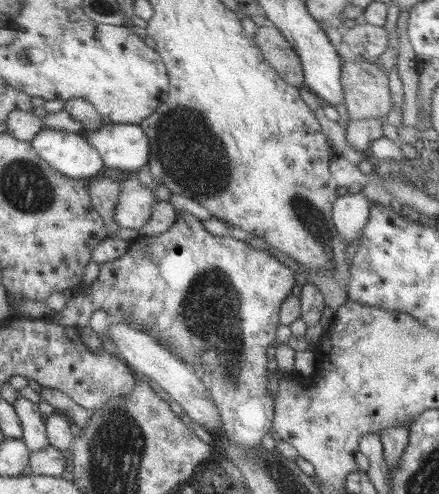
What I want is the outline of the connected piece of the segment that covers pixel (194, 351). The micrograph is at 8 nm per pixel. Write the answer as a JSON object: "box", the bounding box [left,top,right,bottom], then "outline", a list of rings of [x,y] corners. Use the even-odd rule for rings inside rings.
{"box":[52,210,296,448],"outline":[[[177,210],[176,221],[168,228],[168,231],[153,236],[140,235],[136,240],[131,241],[129,244],[128,252],[114,261],[107,261],[99,265],[99,276],[94,280],[87,289],[78,296],[69,295],[68,303],[62,311],[58,311],[52,315],[58,325],[76,326],[79,329],[85,328],[89,325],[91,314],[100,309],[108,311],[114,317],[114,322],[118,323],[122,319],[130,316],[135,325],[140,325],[142,329],[146,329],[150,335],[158,338],[166,338],[179,353],[178,357],[188,364],[196,373],[197,376],[208,386],[211,393],[211,398],[218,406],[220,417],[223,421],[223,432],[232,441],[235,441],[240,448],[256,448],[261,445],[261,440],[266,433],[271,430],[274,416],[275,416],[275,401],[271,393],[267,391],[267,375],[269,360],[266,349],[272,346],[276,339],[276,329],[280,325],[279,311],[281,310],[282,302],[285,297],[291,294],[291,289],[296,283],[294,271],[281,263],[270,255],[268,251],[261,251],[256,247],[251,246],[245,240],[236,239],[231,236],[216,236],[212,235],[205,227],[204,220],[196,217],[193,213],[184,210]]]}

